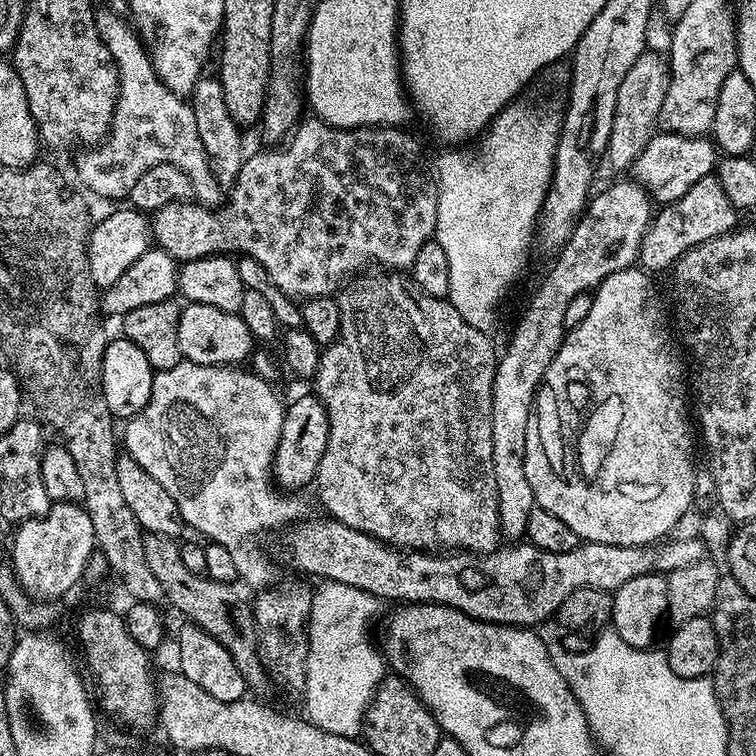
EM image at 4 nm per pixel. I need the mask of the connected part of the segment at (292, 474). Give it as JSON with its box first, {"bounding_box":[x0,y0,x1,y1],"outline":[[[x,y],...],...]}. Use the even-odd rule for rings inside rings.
{"bounding_box":[272,394,328,494],"outline":[[[315,394],[300,396],[284,409],[282,418],[282,434],[278,442],[278,450],[272,463],[272,479],[285,493],[296,494],[313,483],[316,471],[322,462],[322,454],[326,454],[328,441],[328,419],[326,410]]]}

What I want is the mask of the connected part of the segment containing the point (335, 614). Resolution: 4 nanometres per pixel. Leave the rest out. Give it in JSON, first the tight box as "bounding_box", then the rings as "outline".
{"bounding_box":[302,580,386,738],"outline":[[[324,580],[317,583],[312,593],[312,609],[308,615],[308,657],[306,658],[306,674],[304,675],[304,686],[302,695],[304,695],[304,704],[308,707],[306,713],[307,719],[316,727],[338,736],[348,736],[356,738],[361,735],[364,726],[364,711],[368,709],[368,703],[372,701],[372,695],[376,693],[376,687],[386,675],[386,661],[382,655],[381,649],[372,645],[372,619],[379,614],[382,608],[381,601],[372,596],[366,590],[358,590],[354,586],[346,586],[342,582],[334,582],[333,580]]]}

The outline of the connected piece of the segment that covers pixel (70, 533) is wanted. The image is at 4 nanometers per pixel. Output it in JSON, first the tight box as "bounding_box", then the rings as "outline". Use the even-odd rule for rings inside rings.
{"bounding_box":[12,503,97,602],"outline":[[[53,503],[45,516],[25,520],[12,540],[14,575],[21,588],[40,602],[52,602],[64,596],[84,580],[84,567],[90,554],[97,551],[90,514],[80,504]]]}

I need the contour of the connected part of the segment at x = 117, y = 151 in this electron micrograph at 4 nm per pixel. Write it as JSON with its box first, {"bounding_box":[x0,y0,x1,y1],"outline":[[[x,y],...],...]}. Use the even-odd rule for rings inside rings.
{"bounding_box":[76,10,218,202],"outline":[[[111,10],[96,13],[96,29],[116,63],[120,91],[116,94],[112,126],[102,141],[104,152],[95,156],[92,153],[95,151],[81,151],[84,153],[76,160],[76,172],[94,195],[123,201],[146,170],[159,164],[173,164],[188,173],[197,201],[212,202],[208,200],[215,198],[218,185],[208,169],[208,156],[204,153],[202,138],[198,138],[198,122],[194,122],[191,103],[177,92],[168,91],[154,70],[145,44],[143,46],[124,19],[121,13]]]}

